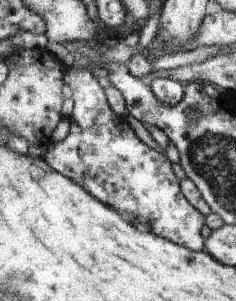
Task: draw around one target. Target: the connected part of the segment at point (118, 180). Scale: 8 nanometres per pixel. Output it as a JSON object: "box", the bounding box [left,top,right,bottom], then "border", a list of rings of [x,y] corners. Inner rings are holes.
{"box":[44,71,206,251],"border":[[[67,71],[66,83],[73,92],[74,109],[71,120],[71,131],[64,141],[52,143],[44,157],[53,167],[70,177],[86,188],[96,199],[102,200],[108,206],[124,215],[132,215],[132,223],[137,227],[149,228],[156,235],[172,240],[174,243],[189,247],[194,251],[205,249],[206,242],[202,237],[202,227],[206,224],[206,218],[200,213],[181,188],[181,180],[176,177],[172,161],[166,154],[148,147],[146,143],[140,141],[140,137],[134,133],[134,129],[120,117],[114,117],[114,111],[106,97],[104,87],[98,83],[98,79],[92,75],[91,71]]]}

